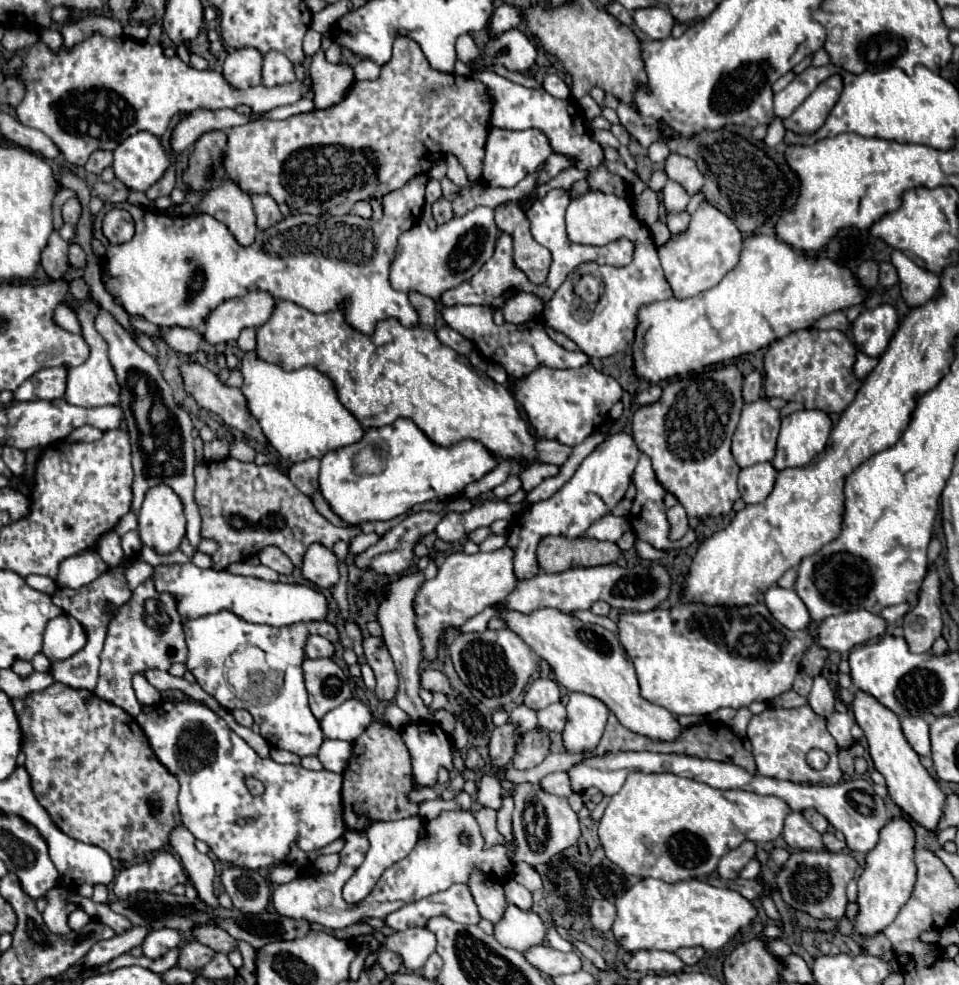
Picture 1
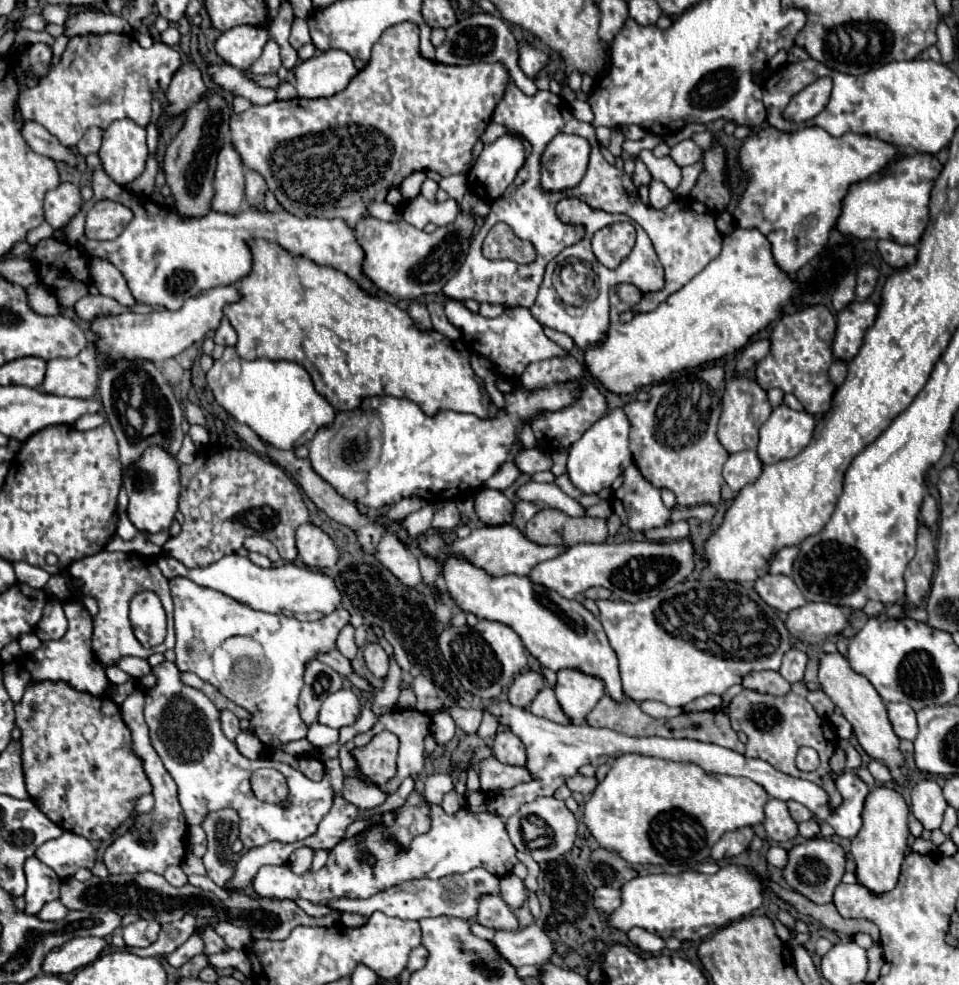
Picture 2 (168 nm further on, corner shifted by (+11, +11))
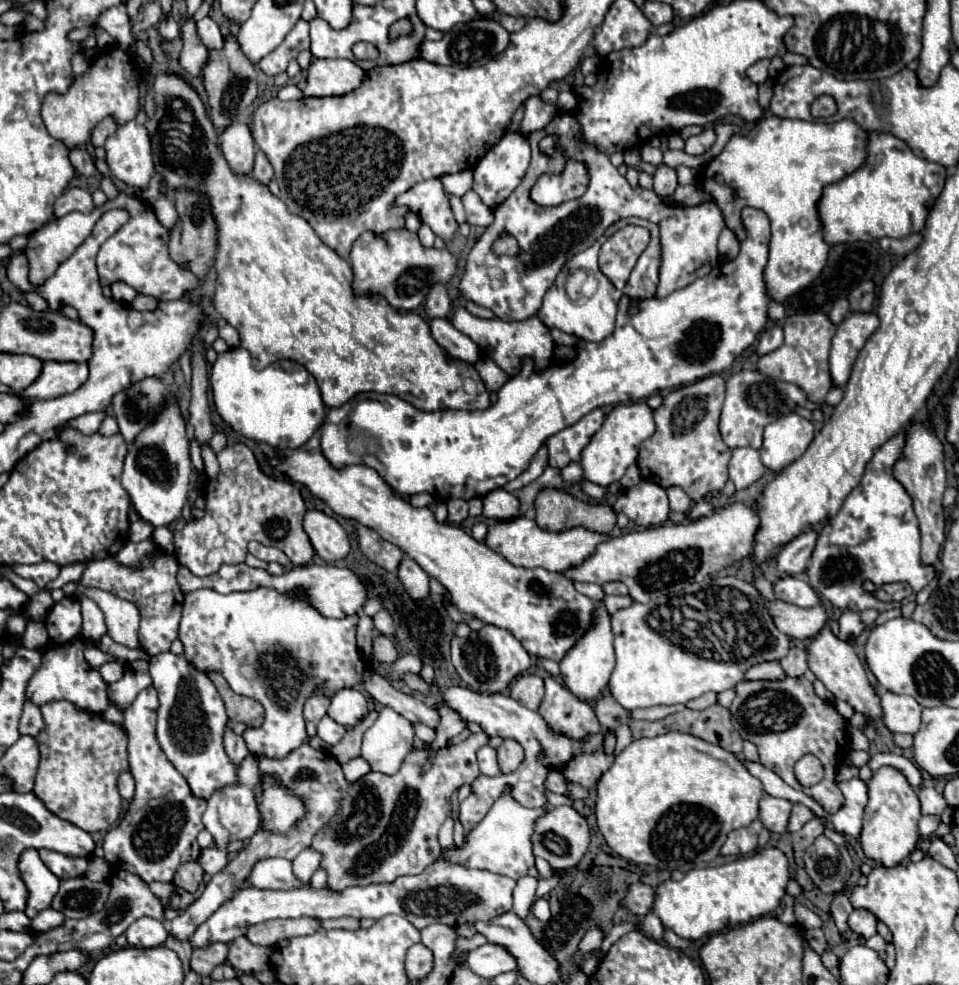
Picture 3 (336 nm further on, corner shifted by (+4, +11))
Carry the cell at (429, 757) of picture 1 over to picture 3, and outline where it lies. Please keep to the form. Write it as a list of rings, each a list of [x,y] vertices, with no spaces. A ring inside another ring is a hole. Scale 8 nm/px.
[[[390,707],[380,709],[380,717],[376,723],[364,733],[362,741],[362,757],[370,763],[372,771],[384,773],[384,775],[394,775],[400,769],[400,763],[406,759],[406,755],[414,749],[414,725],[396,713]]]

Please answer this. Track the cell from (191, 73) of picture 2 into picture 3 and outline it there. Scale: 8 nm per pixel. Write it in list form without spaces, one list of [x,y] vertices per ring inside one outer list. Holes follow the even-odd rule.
[[[188,19],[182,25],[182,39],[184,39],[184,49],[180,55],[180,65],[190,77],[200,77],[204,65],[208,63],[208,49],[196,35],[194,19]]]

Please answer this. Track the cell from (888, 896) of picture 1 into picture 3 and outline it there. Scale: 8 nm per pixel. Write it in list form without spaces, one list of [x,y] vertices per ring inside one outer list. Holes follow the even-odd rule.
[[[882,767],[872,775],[868,783],[868,795],[870,799],[864,809],[864,827],[860,833],[864,855],[882,867],[896,867],[916,849],[918,819],[922,817],[920,801],[906,777],[892,767]]]

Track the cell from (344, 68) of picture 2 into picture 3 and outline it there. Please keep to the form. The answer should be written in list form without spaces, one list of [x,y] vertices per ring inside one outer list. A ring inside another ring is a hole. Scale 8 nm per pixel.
[[[314,59],[308,67],[304,97],[346,95],[364,79],[364,71],[350,59]]]

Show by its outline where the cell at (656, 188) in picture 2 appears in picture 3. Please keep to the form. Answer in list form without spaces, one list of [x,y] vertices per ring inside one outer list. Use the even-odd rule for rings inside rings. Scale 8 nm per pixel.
[[[660,165],[658,171],[654,173],[654,193],[662,199],[666,197],[672,197],[674,191],[676,191],[678,183],[676,183],[676,171],[666,167],[666,165]]]

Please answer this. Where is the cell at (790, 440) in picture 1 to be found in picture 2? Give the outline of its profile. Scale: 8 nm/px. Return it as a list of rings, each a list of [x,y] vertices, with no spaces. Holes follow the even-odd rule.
[[[787,405],[773,409],[771,417],[759,427],[757,455],[761,463],[771,465],[795,457],[813,437],[815,419],[805,411],[793,411]]]

